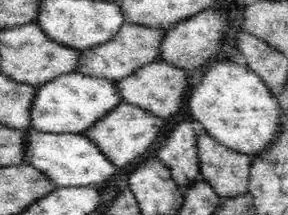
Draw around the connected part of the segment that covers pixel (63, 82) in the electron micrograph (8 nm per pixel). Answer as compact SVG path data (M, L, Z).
M74 72L56 76L40 87L34 96L30 123L34 129L55 134L81 134L102 119L112 108L122 104L116 80Z

